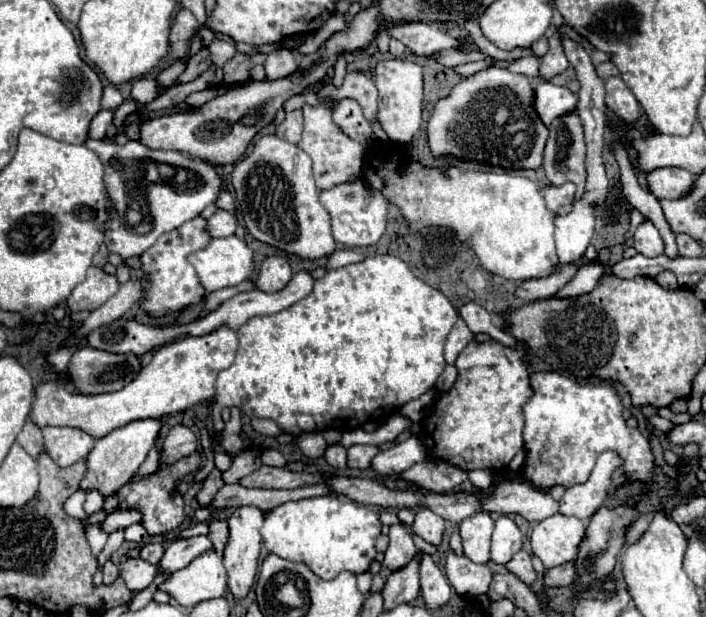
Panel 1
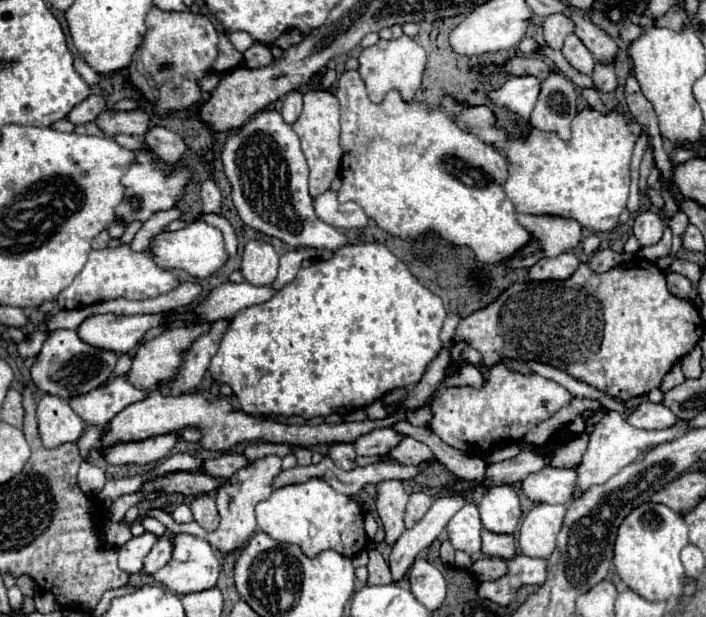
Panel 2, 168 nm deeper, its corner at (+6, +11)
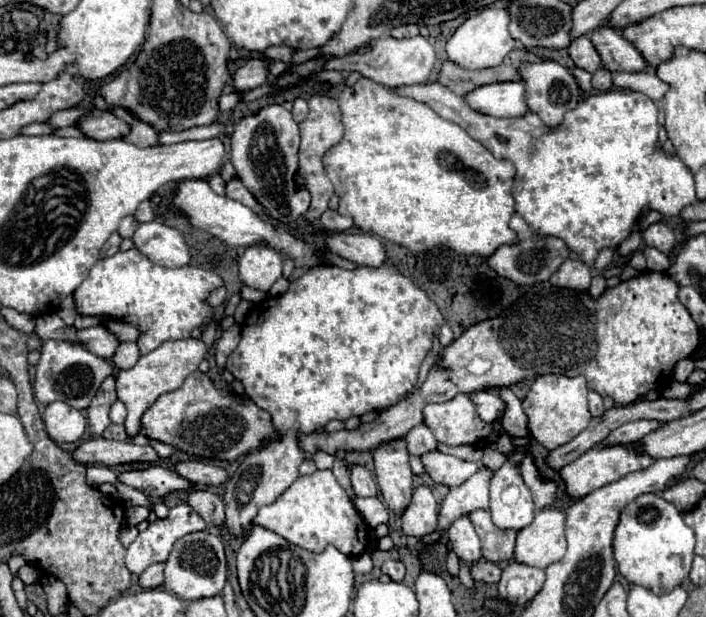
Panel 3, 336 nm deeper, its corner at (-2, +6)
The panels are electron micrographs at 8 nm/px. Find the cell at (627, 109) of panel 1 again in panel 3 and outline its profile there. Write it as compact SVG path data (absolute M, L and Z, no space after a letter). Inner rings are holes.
M597 69L595 73L593 73L593 89L595 91L601 91L601 93L605 93L605 91L609 91L613 87L613 75L611 75L611 71L607 71L607 69Z

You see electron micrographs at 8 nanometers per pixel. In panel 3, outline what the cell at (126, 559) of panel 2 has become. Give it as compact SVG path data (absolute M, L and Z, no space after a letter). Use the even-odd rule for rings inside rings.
M187 503L175 505L169 509L167 519L157 519L147 527L147 531L139 533L137 539L127 547L125 565L131 573L141 575L149 565L167 561L173 543L195 531L205 531L207 523L199 513L195 513Z

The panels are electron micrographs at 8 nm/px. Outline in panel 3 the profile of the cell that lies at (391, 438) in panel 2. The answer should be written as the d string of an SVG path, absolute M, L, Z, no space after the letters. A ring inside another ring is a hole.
M417 425L417 427L411 429L403 439L405 439L405 443L407 443L409 455L423 455L423 453L427 453L427 451L437 449L437 439L435 439L435 435L429 431L429 427L425 427L425 425Z

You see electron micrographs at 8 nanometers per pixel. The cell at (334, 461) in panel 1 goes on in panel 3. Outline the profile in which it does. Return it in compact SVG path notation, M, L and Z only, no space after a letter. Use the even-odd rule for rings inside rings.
M351 465L351 485L357 497L373 497L377 495L377 483L371 477L369 469L363 465Z

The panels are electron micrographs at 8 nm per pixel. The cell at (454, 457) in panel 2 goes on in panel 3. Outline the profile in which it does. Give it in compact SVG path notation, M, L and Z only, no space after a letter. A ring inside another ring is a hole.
M515 437L513 439L515 451L507 453L507 461L491 477L491 483L489 483L489 491L491 491L491 507L489 507L489 513L491 513L493 523L499 529L521 531L523 527L527 527L533 521L535 505L533 505L533 499L531 499L531 491L527 489L527 485L525 485L525 481L521 477L521 471L519 471L519 465L525 459L525 453L529 451L529 445L531 445L531 437Z

